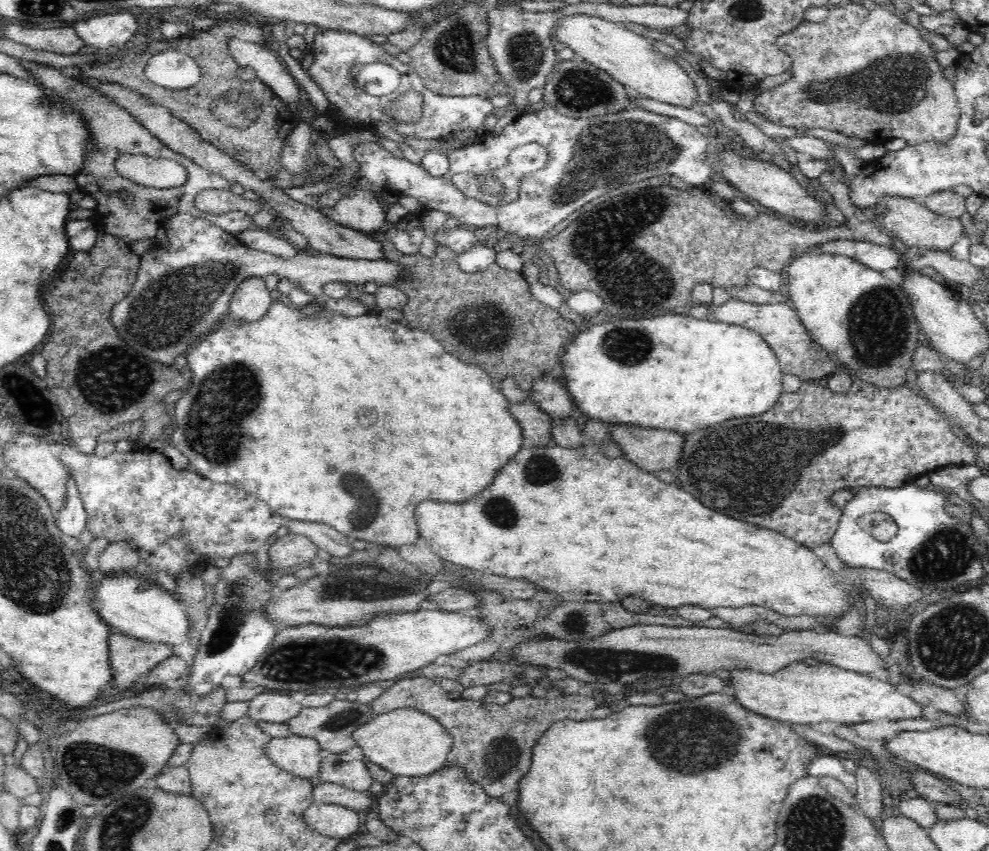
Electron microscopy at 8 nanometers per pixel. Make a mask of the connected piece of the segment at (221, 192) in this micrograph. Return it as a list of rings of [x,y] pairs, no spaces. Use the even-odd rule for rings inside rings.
[[[204,189],[194,198],[194,206],[210,215],[241,213],[251,217],[262,209],[259,201],[232,193],[229,189]]]

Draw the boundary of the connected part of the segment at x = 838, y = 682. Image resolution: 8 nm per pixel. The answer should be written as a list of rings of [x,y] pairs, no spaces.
[[[802,660],[789,662],[773,673],[736,667],[725,674],[729,677],[730,695],[742,708],[789,725],[812,725],[819,722],[858,724],[884,718],[898,720],[922,716],[922,705],[911,696],[901,694],[888,680],[844,670],[830,663],[808,666]]]

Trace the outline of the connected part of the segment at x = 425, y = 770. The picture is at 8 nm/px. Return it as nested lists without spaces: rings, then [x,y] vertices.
[[[411,706],[375,715],[370,722],[354,729],[353,737],[368,760],[400,776],[432,774],[442,769],[453,746],[452,735],[438,719]]]

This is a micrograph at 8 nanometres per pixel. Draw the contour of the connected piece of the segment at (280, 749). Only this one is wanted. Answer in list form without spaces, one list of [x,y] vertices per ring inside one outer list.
[[[302,735],[274,737],[266,746],[266,753],[280,765],[300,778],[318,777],[325,753],[315,738]]]

